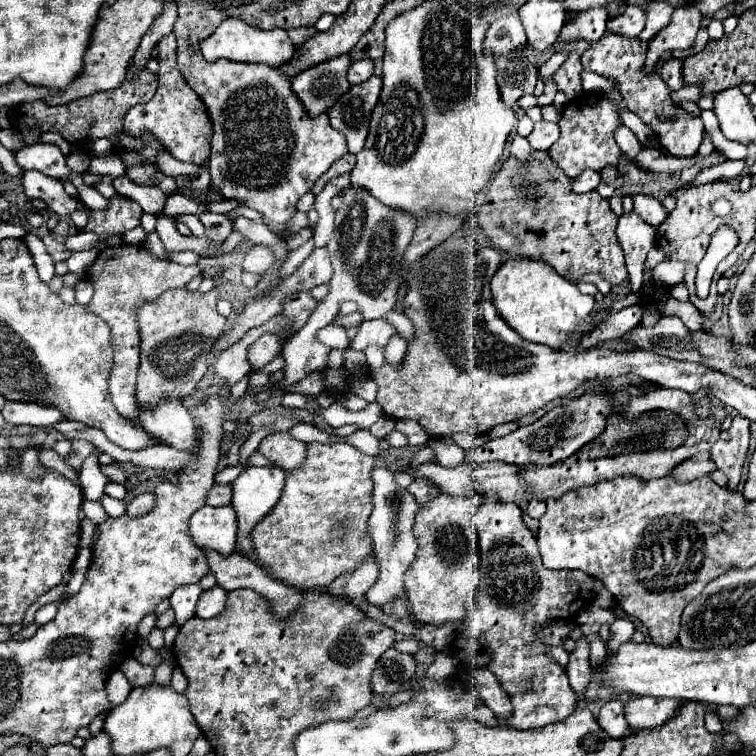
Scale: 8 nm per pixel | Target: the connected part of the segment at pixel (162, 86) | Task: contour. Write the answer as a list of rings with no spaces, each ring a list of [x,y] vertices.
[[[165,36],[159,44],[159,88],[157,94],[153,96],[151,102],[147,104],[139,104],[133,106],[125,120],[125,132],[131,136],[139,136],[143,132],[151,132],[157,140],[161,140],[165,144],[165,150],[183,162],[191,162],[191,164],[203,164],[209,158],[209,146],[211,146],[211,120],[207,116],[207,110],[201,102],[201,98],[195,94],[195,90],[191,90],[191,86],[187,86],[185,78],[181,76],[177,62],[175,62],[175,36]]]

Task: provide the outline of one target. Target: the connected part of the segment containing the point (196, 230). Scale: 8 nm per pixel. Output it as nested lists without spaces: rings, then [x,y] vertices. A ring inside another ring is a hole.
[[[181,214],[175,216],[174,218],[187,225],[193,236],[195,237],[204,236],[205,228],[202,222],[199,220],[198,216],[191,214]]]

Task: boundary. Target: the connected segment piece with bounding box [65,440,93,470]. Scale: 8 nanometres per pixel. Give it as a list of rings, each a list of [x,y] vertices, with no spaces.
[[[73,440],[73,452],[71,456],[65,460],[73,470],[81,470],[81,464],[83,460],[91,454],[93,450],[93,444],[91,442],[85,442],[85,440]]]

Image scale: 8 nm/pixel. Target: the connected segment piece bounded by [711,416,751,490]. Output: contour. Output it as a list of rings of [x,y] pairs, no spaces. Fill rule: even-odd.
[[[735,416],[727,432],[721,432],[719,440],[713,444],[713,462],[719,470],[729,476],[729,490],[735,490],[741,478],[741,468],[749,448],[749,426],[751,420]]]

